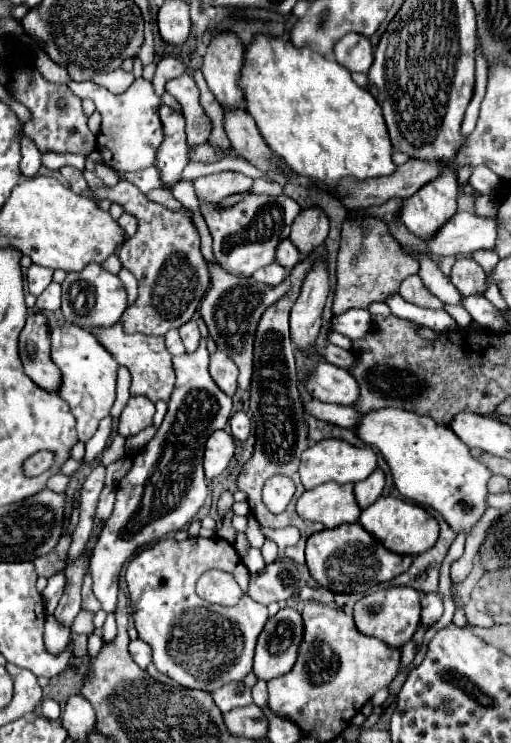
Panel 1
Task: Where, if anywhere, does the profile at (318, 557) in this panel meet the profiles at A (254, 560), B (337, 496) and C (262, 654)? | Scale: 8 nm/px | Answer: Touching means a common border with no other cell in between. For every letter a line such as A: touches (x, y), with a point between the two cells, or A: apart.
A: apart
B: touches (341, 524)
C: apart

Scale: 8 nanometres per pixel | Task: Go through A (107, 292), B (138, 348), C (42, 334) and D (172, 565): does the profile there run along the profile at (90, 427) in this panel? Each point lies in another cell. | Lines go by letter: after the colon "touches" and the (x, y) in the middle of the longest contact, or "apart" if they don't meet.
A: touches (78, 326)
B: touches (106, 348)
C: touches (54, 362)
D: apart

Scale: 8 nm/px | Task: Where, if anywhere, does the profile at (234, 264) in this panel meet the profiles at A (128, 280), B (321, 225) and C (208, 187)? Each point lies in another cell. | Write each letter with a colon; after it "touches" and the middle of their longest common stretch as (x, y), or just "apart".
A: apart
B: touches (292, 223)
C: touches (211, 201)

